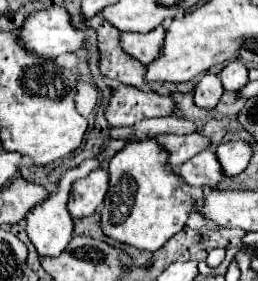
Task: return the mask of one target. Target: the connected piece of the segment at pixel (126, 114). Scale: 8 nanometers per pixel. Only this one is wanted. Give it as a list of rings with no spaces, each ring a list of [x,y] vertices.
[[[112,86],[110,104],[104,112],[110,126],[134,126],[144,118],[170,116],[176,110],[170,96],[160,96],[152,90],[136,86]]]

